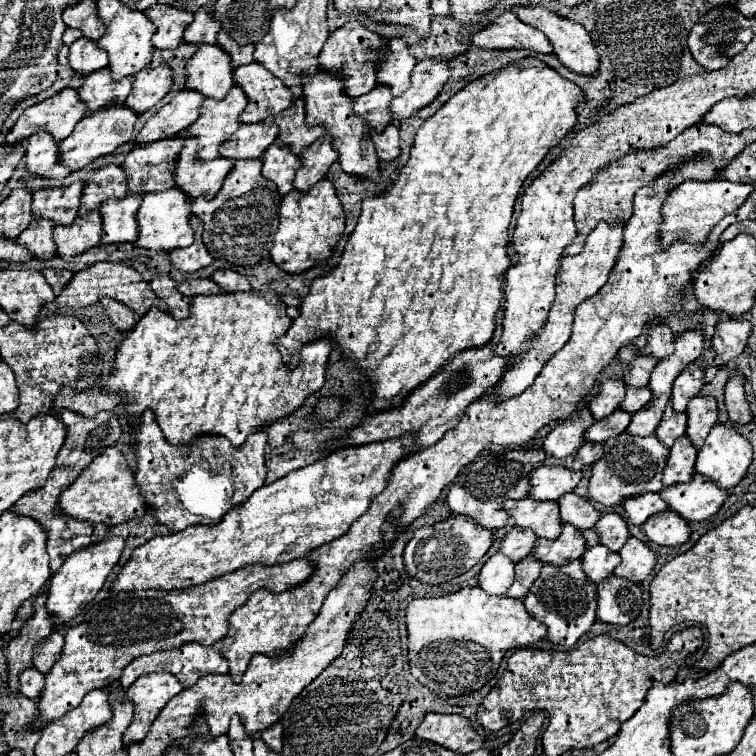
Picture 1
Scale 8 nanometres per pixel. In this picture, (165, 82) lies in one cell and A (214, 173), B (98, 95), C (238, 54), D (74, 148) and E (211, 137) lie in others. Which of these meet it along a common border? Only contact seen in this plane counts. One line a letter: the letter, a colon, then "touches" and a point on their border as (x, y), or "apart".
A: apart
B: touches (130, 90)
C: apart
D: touches (130, 109)
E: apart

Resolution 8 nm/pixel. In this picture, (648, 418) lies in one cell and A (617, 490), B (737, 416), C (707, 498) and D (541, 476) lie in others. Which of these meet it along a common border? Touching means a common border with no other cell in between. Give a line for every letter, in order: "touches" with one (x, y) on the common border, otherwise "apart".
A: touches (639, 435)
B: apart
C: apart
D: apart

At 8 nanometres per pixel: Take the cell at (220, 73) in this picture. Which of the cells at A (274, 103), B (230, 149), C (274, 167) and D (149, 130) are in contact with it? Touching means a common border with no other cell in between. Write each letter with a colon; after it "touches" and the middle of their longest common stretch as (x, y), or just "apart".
A: touches (232, 77)
B: apart
C: apart
D: touches (195, 91)

